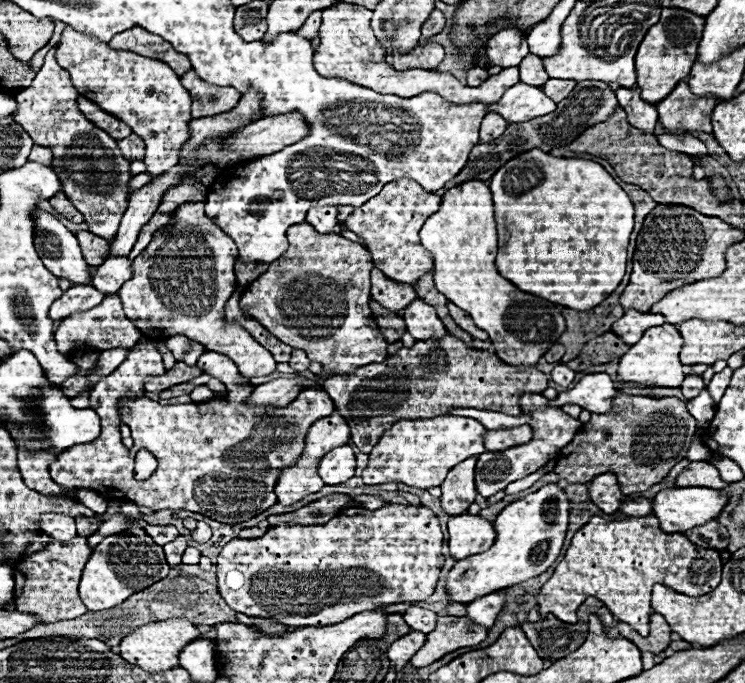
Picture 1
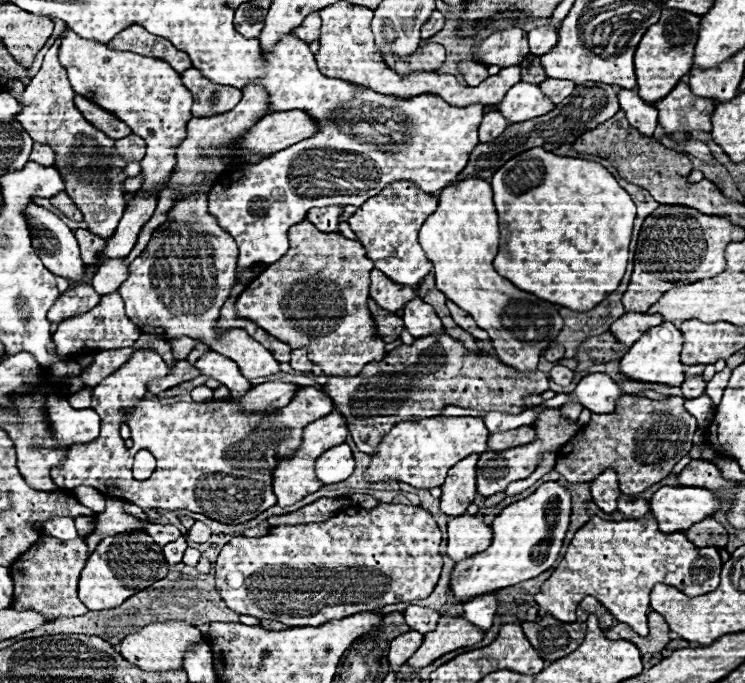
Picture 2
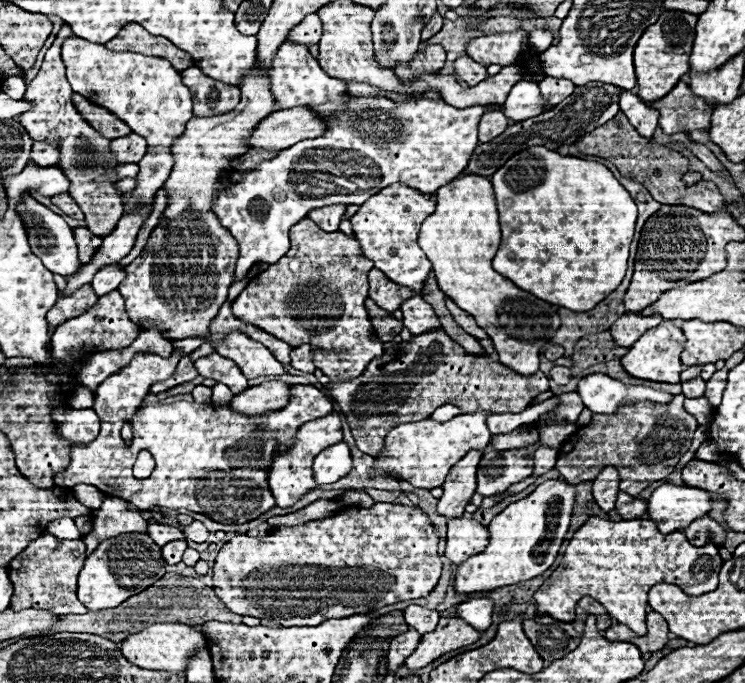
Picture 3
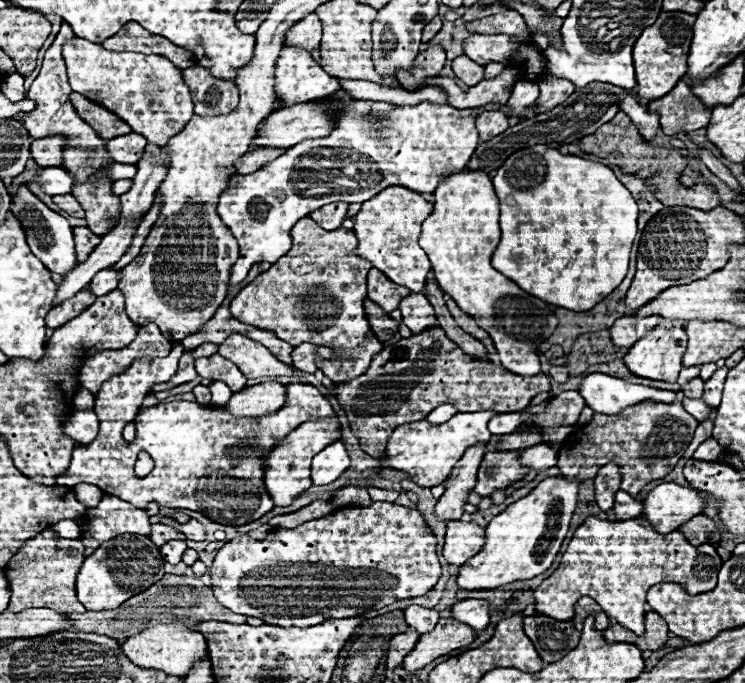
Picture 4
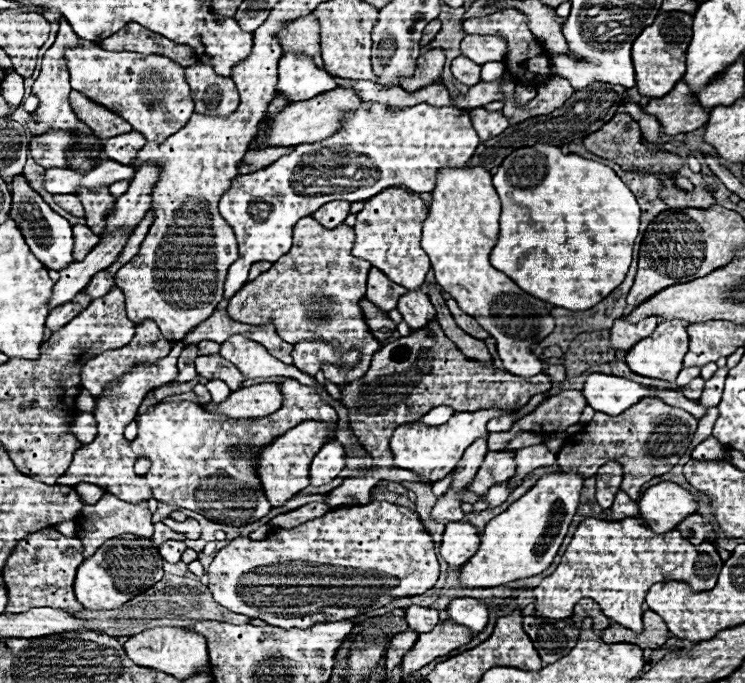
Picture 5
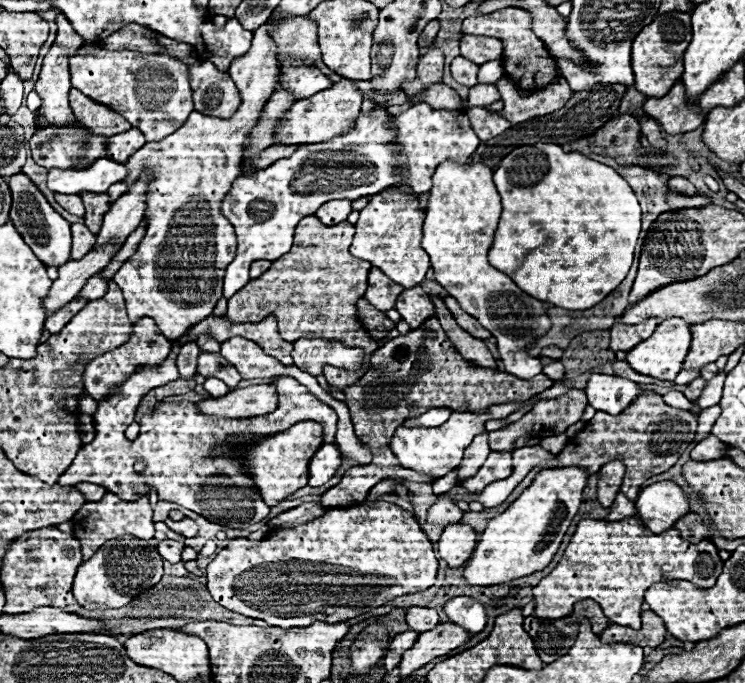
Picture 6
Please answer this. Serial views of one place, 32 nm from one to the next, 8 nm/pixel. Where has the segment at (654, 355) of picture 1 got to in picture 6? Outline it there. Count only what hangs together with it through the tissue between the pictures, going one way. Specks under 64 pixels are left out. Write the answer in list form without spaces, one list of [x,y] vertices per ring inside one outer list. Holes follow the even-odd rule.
[[[670,318],[670,320],[664,320],[662,324],[658,324],[658,328],[654,330],[654,334],[650,338],[642,340],[640,344],[636,344],[628,352],[626,362],[638,374],[674,382],[676,374],[682,370],[682,362],[684,362],[684,356],[688,354],[688,346],[690,346],[690,324],[686,324],[680,318]]]

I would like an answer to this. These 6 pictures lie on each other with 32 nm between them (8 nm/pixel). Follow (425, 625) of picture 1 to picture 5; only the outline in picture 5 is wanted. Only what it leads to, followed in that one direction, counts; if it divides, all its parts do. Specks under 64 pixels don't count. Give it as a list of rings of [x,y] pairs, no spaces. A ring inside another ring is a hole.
[[[408,606],[406,608],[406,622],[408,622],[410,630],[424,634],[438,624],[438,610],[422,608],[422,606]]]

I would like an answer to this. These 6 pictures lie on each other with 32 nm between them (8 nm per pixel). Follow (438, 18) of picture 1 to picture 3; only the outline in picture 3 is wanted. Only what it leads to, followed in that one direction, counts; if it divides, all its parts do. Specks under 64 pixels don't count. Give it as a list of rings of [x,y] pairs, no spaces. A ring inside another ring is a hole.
[[[436,12],[436,14],[430,18],[430,22],[424,26],[424,30],[422,30],[422,40],[426,42],[426,40],[428,40],[428,38],[432,38],[436,32],[440,32],[442,22],[444,22],[444,18]]]

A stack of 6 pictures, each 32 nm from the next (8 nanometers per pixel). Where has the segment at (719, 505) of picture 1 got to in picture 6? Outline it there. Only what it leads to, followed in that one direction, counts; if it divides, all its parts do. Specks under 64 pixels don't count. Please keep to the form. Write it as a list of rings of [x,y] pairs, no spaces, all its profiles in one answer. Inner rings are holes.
[[[670,480],[646,486],[636,500],[636,508],[638,518],[642,518],[646,528],[650,528],[654,534],[666,532],[682,516],[692,512],[686,492]]]

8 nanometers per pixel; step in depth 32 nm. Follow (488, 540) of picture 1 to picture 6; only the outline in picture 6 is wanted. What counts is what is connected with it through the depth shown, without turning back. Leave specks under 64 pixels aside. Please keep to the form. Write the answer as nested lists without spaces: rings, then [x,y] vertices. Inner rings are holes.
[[[448,524],[442,532],[442,538],[438,542],[438,550],[442,560],[446,560],[446,564],[450,568],[458,568],[462,566],[476,550],[478,544],[478,536],[476,530],[468,524]]]

